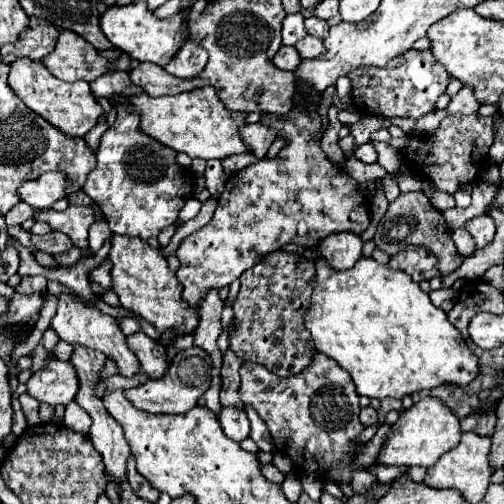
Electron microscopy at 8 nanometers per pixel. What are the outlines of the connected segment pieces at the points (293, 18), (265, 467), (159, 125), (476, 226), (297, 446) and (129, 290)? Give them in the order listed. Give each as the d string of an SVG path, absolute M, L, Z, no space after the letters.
M301 13L285 15L283 29L281 29L283 45L295 45L305 35L307 35L307 31L305 31L305 25L303 25L303 15Z
M261 463L261 473L265 479L269 479L271 483L277 483L277 485L285 479L285 475L277 467L273 467L271 463Z
M201 87L195 91L179 93L179 95L165 95L165 97L149 97L147 93L131 95L129 107L141 115L141 131L155 141L187 153L191 159L225 159L235 153L245 153L247 147L243 145L237 127L245 125L245 113L229 113L223 103L219 101L213 87Z
M489 215L473 217L469 223L465 223L465 229L473 235L473 239L477 243L477 249L485 247L495 237L495 223L493 223L493 219Z
M317 353L311 365L295 377L279 377L257 363L243 363L239 373L241 401L259 413L273 437L275 449L291 457L301 473L315 473L337 481L343 469L353 467L357 455L365 449L365 445L355 441L365 427L359 421L359 395L351 375L337 361Z
M113 235L111 251L109 251L107 259L111 263L113 291L117 293L119 301L125 309L139 313L159 333L173 327L173 329L177 329L177 335L183 335L197 327L197 309L189 307L181 299L181 283L179 283L177 275L169 271L167 261L159 253L159 249L149 247L149 243L139 237Z

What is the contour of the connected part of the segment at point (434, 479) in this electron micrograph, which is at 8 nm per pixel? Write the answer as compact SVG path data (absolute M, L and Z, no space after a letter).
M467 431L467 433L463 433L461 443L455 449L445 453L433 467L427 469L425 483L431 487L437 487L437 489L455 487L463 493L463 497L467 501L479 503L489 489L491 475L495 473L495 469L491 467L491 461L489 461L489 453L491 453L491 437L483 437L473 431Z

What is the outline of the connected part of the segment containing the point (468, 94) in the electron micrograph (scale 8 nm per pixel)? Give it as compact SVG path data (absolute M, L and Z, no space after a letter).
M465 85L455 97L451 97L449 107L447 107L447 115L455 115L455 113L473 115L473 113L477 113L477 109L479 109L479 103L473 97L473 89Z

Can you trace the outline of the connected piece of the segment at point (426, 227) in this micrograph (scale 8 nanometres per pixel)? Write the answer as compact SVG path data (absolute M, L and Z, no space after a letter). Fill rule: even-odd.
M421 191L401 193L393 203L389 203L387 213L383 215L383 219L377 225L375 243L387 255L395 255L397 251L405 249L407 245L427 245L427 249L431 249L439 257L439 271L443 275L449 275L463 263L463 259L457 253L455 243L451 241L451 233L449 233L443 217L431 207L429 199Z

